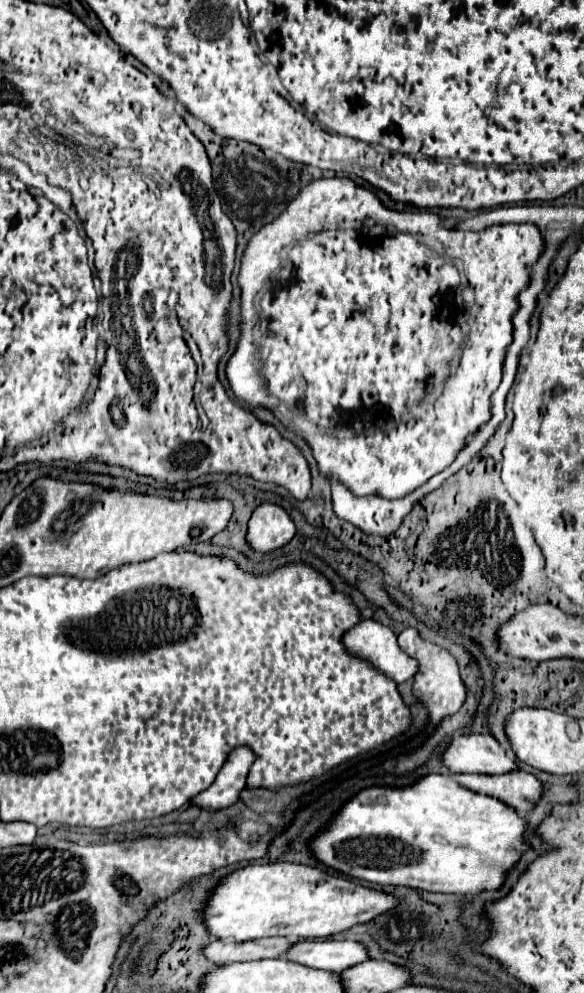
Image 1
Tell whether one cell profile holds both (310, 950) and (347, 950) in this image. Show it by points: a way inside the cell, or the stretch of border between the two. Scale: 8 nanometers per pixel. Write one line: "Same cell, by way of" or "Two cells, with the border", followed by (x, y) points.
Same cell, by way of (328, 950)

